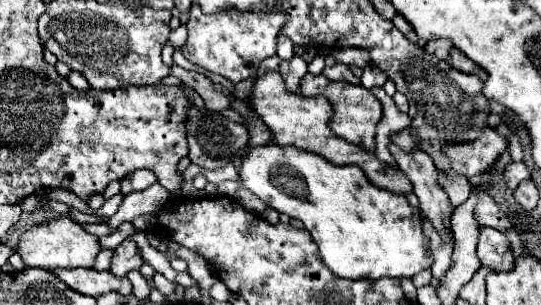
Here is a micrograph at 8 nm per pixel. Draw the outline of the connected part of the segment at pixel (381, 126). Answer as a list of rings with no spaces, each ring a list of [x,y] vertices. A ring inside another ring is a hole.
[[[374,86],[372,88],[372,94],[380,100],[382,104],[382,110],[384,110],[384,116],[382,120],[378,122],[378,130],[376,130],[376,156],[382,160],[382,162],[388,162],[390,166],[396,166],[394,160],[392,160],[392,154],[388,152],[388,144],[390,144],[390,136],[408,128],[410,126],[410,116],[400,112],[392,100],[392,96],[388,96],[384,92],[382,86]]]

